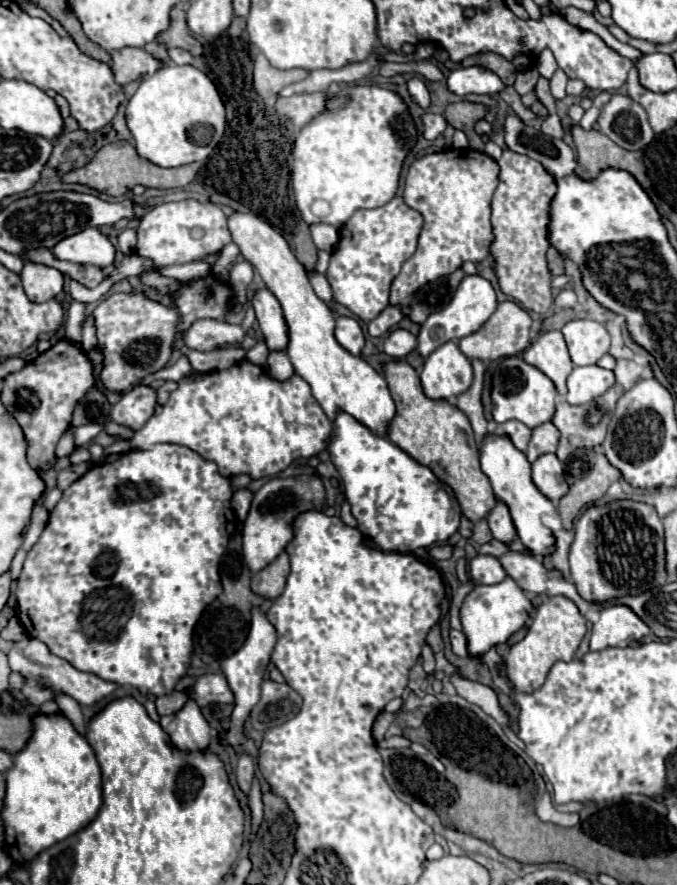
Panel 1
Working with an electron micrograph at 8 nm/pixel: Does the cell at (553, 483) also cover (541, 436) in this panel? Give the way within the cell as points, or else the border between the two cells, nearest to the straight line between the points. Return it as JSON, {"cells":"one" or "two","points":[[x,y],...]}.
{"cells":"two","points":[[531,464],[534,463],[536,459],[542,457],[542,455],[547,455],[550,453],[555,454]]}

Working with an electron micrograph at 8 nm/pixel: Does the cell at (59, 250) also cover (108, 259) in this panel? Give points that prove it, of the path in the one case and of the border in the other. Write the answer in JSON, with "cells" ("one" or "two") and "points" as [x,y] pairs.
{"cells":"one","points":[[81,253]]}

